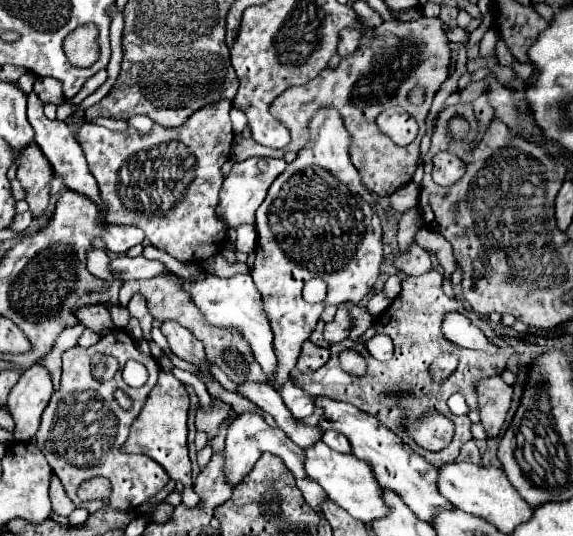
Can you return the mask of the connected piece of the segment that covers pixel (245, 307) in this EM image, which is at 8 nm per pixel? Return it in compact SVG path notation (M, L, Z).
M206 274L206 278L202 282L190 282L184 280L184 288L190 292L194 304L204 312L206 320L210 320L210 324L214 326L236 326L242 336L250 342L250 348L254 350L254 356L258 360L258 364L262 366L262 370L266 372L268 380L274 380L276 374L276 354L274 354L274 344L272 344L272 328L268 322L268 316L264 312L262 306L262 296L256 290L250 274L236 274L234 278L218 278L214 274Z

